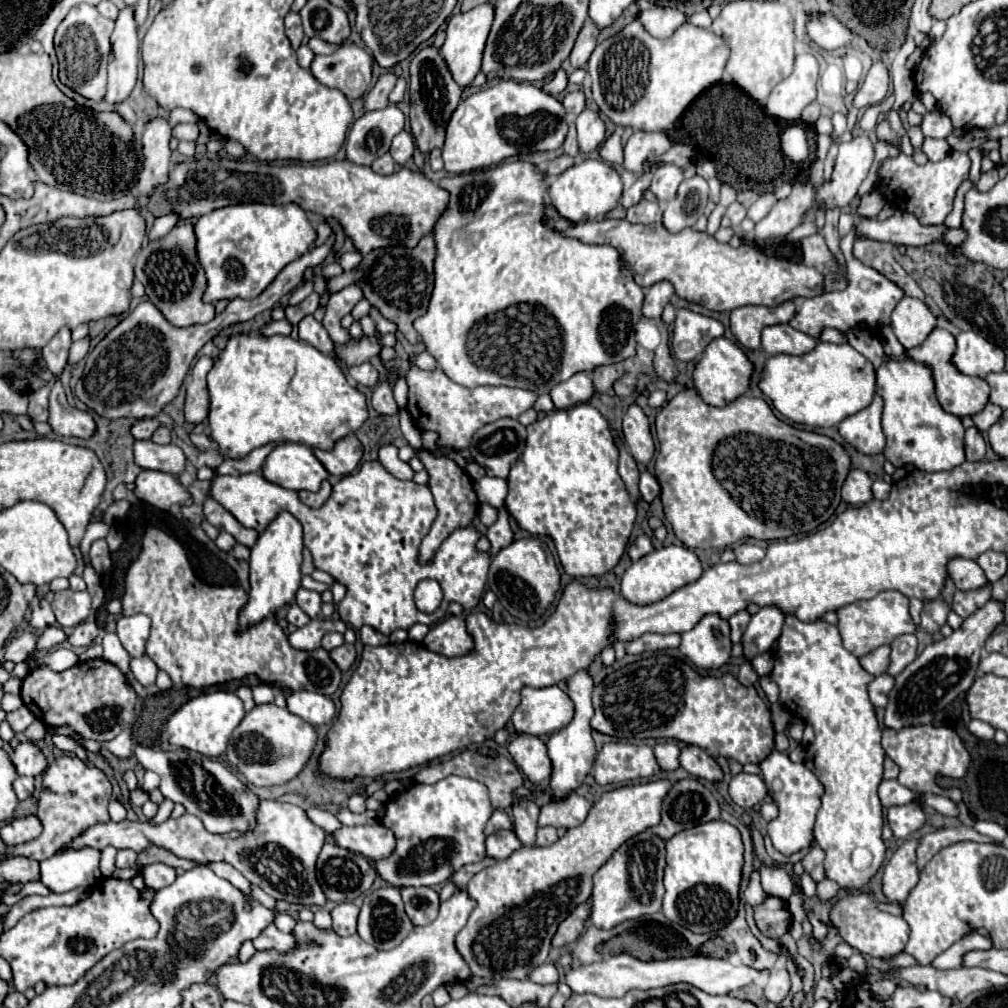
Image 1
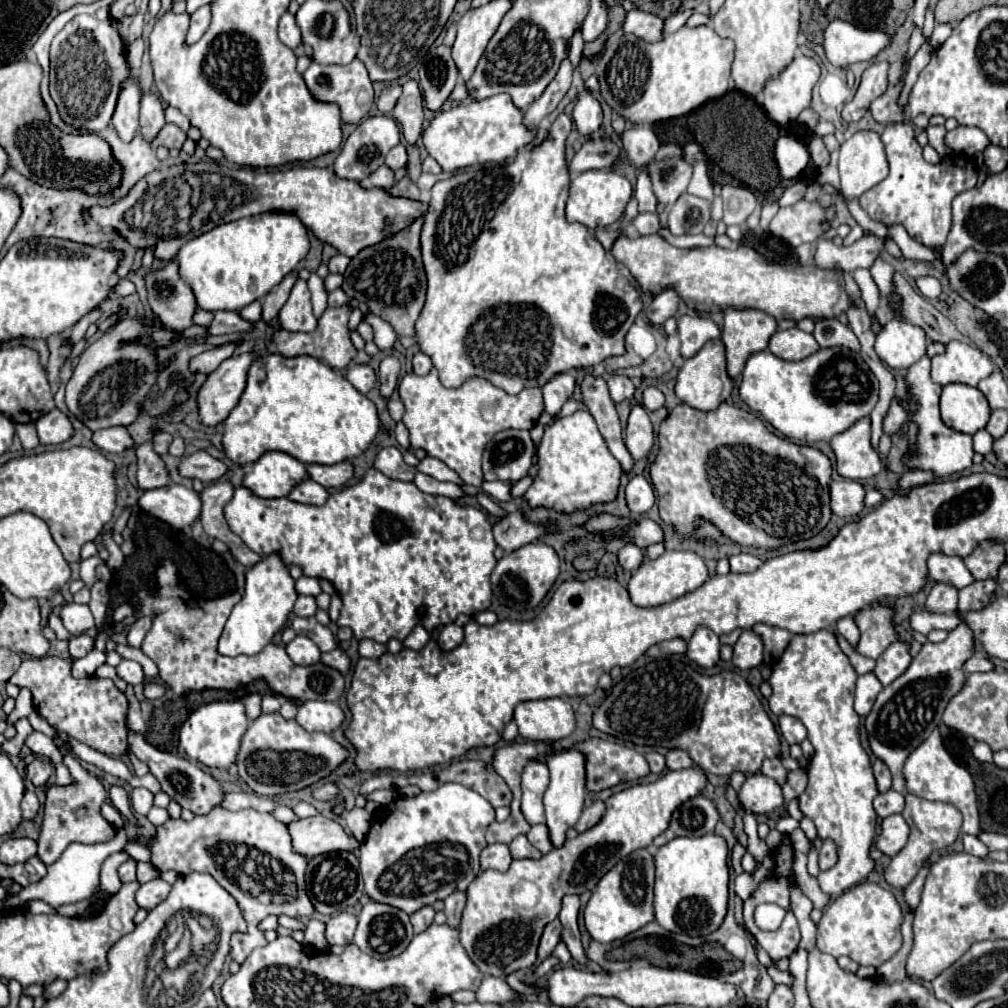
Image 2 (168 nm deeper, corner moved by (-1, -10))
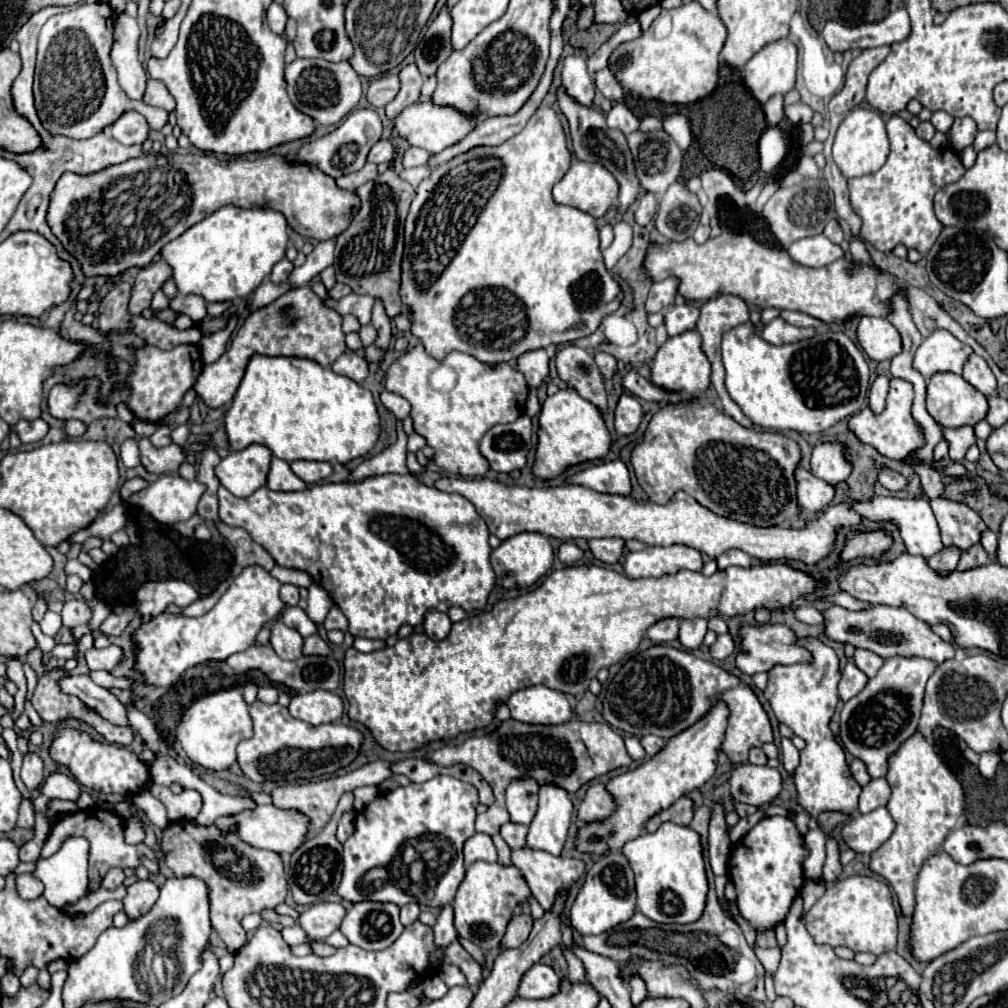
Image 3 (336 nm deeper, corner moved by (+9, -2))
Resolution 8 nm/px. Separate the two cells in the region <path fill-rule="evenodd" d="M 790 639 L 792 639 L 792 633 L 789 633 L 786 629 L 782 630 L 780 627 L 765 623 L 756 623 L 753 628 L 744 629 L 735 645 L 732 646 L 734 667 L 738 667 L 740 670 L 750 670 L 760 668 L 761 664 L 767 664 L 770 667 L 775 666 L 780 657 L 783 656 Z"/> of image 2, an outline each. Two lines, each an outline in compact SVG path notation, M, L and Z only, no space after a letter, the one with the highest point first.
M756 623L753 631L763 639L764 664L770 667L775 666L780 657L783 656L785 648L788 647L792 633L765 623Z
M753 628L744 629L734 646L733 664L740 670L760 668L764 664L763 639L753 631Z

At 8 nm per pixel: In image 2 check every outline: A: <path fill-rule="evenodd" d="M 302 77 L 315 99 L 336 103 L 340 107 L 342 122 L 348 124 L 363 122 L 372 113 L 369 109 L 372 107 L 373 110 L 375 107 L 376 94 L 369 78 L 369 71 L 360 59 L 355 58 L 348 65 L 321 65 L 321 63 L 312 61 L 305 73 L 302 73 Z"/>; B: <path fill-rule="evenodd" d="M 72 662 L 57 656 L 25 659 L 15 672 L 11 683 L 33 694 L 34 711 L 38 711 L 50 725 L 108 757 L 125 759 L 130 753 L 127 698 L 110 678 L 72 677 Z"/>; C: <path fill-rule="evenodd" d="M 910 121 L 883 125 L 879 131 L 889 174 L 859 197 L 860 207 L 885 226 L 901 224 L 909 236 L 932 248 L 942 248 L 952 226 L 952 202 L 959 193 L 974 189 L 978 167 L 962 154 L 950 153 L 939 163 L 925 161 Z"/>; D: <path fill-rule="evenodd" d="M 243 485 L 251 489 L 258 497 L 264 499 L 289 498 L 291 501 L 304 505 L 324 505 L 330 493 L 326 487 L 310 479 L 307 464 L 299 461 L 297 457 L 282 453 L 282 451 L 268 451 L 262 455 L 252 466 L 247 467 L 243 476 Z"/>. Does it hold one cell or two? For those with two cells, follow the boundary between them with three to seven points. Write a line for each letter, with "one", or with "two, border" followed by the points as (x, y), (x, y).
A: one
B: one
C: one
D: two, border (309, 478), (303, 480), (294, 488), (288, 494), (288, 497)

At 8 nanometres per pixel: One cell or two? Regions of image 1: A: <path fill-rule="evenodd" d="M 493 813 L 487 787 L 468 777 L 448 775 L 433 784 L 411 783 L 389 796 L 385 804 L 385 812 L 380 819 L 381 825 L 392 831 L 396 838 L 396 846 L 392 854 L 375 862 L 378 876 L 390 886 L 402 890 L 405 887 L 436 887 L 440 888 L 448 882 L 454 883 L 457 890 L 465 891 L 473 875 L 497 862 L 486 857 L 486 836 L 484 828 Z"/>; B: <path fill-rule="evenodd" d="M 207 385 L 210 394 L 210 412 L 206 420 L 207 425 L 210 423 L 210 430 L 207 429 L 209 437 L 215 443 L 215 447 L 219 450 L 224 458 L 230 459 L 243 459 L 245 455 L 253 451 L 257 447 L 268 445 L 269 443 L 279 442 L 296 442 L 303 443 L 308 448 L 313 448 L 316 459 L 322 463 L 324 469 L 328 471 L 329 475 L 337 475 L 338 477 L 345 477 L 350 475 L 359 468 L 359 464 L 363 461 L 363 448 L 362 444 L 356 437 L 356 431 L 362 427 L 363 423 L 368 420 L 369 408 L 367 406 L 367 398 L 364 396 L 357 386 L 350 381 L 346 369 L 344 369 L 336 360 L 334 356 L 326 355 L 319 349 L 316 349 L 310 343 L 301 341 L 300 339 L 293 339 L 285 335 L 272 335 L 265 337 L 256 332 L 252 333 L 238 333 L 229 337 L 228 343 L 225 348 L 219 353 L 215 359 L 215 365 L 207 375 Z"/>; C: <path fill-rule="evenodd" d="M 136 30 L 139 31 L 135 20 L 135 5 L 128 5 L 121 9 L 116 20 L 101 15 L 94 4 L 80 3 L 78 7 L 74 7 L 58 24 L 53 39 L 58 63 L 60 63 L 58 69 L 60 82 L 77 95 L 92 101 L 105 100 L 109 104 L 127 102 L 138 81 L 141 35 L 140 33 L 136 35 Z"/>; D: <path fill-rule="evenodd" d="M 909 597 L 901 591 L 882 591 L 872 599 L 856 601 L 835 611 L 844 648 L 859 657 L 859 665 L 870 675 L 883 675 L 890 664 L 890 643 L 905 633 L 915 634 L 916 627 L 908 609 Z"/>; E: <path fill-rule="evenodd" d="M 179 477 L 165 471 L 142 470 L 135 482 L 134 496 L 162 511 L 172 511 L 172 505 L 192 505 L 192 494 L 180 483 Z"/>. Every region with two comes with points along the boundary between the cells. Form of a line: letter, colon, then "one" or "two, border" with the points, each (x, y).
A: two, border (485, 856), (478, 862), (464, 864), (450, 879)
B: two, border (354, 434), (351, 433), (340, 438), (330, 450), (324, 450), (319, 447), (313, 449)
C: two, border (115, 20), (109, 38), (110, 60), (106, 68), (104, 99)
D: two, border (889, 646), (887, 644), (878, 646), (859, 658)
E: one

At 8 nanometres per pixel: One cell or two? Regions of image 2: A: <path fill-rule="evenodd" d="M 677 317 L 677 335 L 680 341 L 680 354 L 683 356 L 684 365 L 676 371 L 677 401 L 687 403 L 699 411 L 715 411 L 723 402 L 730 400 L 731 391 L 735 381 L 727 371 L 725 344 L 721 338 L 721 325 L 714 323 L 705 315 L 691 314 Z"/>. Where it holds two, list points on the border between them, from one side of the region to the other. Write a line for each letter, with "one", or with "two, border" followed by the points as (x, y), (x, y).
A: two, border (719, 338), (709, 340), (693, 356), (684, 359)

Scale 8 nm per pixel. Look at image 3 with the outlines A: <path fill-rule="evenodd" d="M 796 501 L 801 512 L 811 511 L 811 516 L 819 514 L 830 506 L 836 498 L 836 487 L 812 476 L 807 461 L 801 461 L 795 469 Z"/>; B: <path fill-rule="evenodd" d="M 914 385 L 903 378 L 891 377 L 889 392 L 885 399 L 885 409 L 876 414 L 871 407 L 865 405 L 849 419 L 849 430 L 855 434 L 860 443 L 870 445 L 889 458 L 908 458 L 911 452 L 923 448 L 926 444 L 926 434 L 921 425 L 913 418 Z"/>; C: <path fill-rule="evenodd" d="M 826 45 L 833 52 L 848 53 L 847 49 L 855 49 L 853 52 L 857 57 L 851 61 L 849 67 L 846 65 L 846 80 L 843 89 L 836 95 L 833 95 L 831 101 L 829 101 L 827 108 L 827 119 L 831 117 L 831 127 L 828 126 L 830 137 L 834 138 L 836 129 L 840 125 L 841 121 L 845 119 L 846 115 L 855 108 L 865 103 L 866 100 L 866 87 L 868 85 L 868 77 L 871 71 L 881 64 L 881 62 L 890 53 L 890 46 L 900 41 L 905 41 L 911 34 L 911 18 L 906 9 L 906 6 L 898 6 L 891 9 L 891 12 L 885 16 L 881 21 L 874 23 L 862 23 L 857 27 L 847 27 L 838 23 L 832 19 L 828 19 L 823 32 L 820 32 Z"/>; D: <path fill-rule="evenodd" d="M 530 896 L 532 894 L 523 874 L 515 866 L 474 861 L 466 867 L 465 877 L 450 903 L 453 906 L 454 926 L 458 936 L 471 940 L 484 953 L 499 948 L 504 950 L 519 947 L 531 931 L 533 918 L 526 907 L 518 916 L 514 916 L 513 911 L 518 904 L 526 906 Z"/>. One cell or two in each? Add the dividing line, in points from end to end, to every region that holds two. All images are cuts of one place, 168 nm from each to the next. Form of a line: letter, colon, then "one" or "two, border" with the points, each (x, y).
A: one
B: one
C: two, border (889, 46), (883, 44), (856, 51)
D: two, border (513, 915), (503, 929), (502, 937), (498, 944), (500, 947)

